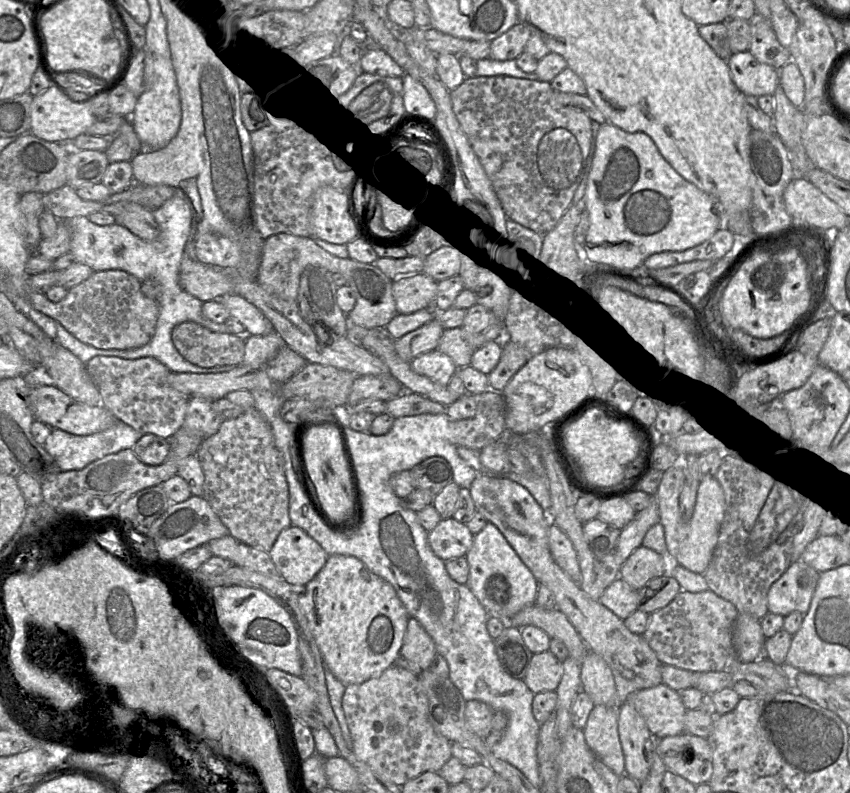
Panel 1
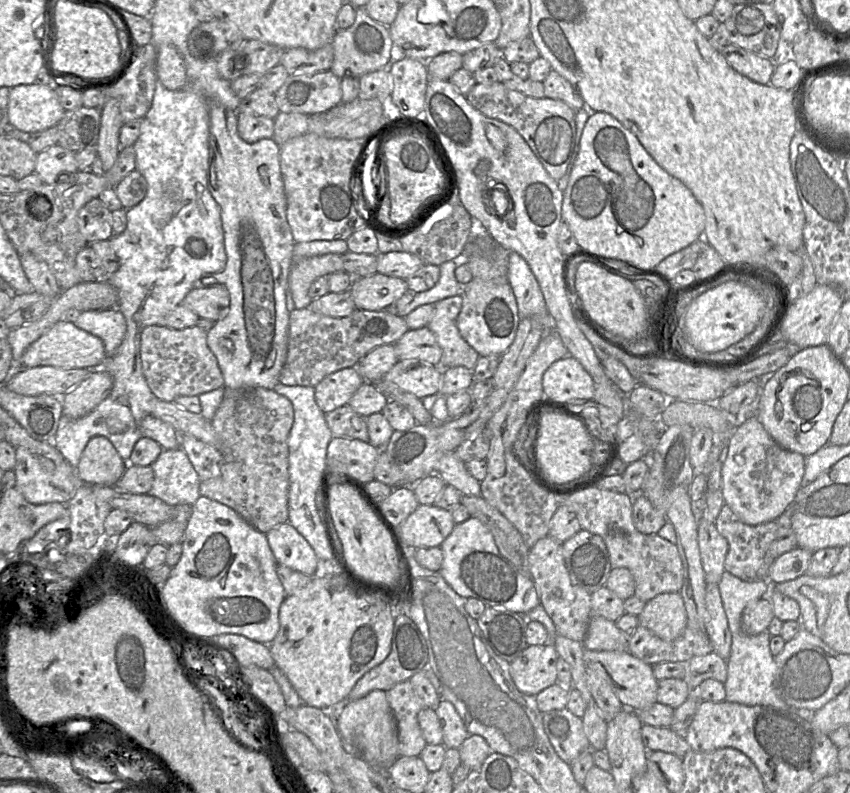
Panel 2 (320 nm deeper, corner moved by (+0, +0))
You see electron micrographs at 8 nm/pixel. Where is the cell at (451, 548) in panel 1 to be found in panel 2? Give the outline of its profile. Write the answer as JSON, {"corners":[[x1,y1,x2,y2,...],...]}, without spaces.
{"corners":[[420,504,398,528,407,549,418,549,439,547,455,525,450,511]]}

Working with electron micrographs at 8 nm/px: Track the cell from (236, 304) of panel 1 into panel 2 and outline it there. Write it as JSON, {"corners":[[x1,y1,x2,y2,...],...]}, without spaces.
{"corners":[[222,284,195,286,186,295,182,304,196,313,199,318,216,322,227,315,230,295]]}

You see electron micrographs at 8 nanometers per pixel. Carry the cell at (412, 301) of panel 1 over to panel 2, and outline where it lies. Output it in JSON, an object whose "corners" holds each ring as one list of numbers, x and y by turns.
{"corners":[[374,273,353,277,349,292,358,310,381,311,408,291,406,280]]}

